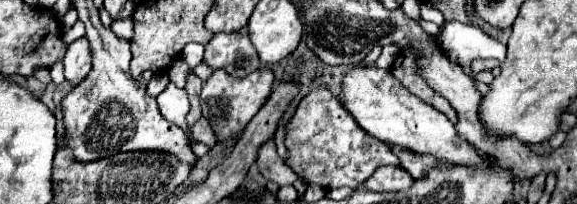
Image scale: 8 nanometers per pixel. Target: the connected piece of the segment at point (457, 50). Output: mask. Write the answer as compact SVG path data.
M444 21L436 39L440 49L460 65L470 65L474 59L504 61L506 57L506 45L494 41L492 37L484 35L478 27L466 23Z

